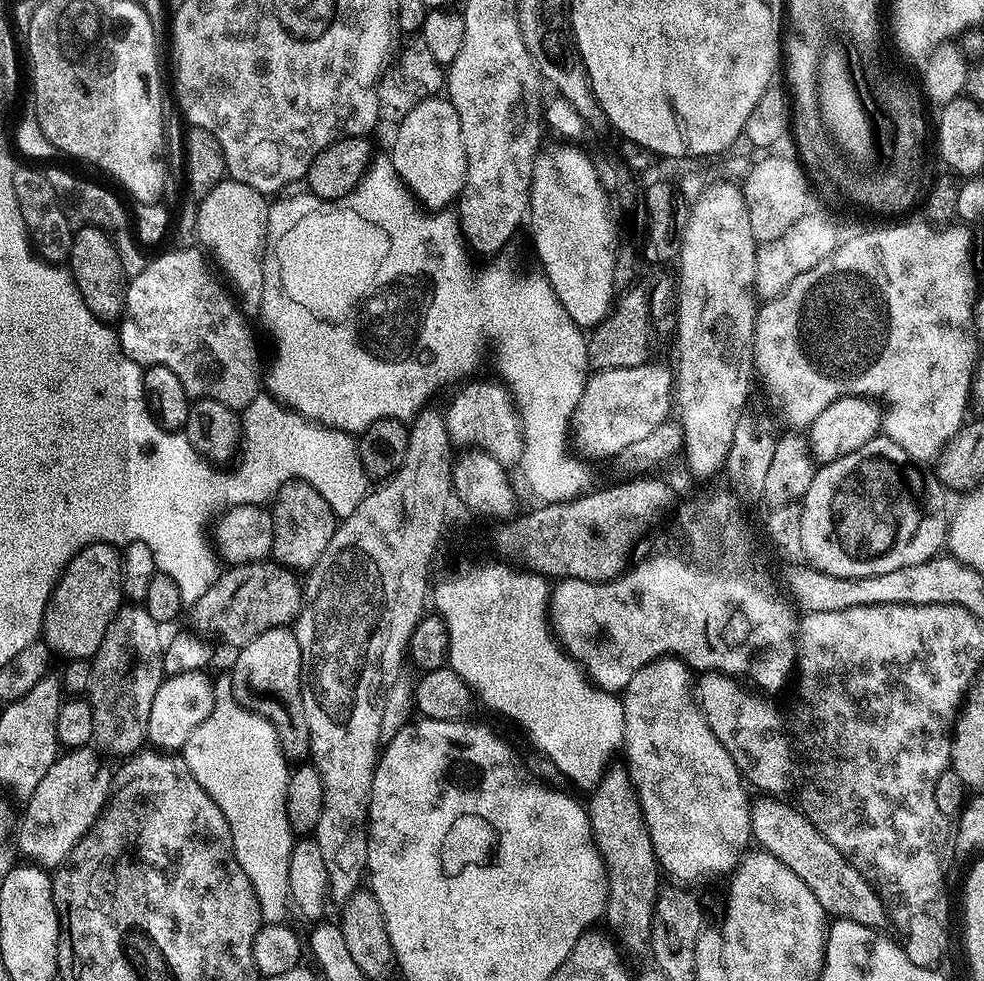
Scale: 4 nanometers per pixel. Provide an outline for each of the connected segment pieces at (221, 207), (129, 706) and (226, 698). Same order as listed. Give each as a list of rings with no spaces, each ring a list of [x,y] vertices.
[[[231,178],[220,180],[218,186],[214,186],[214,190],[207,192],[200,200],[198,226],[196,227],[199,243],[202,245],[203,251],[214,261],[214,264],[214,259],[216,259],[217,265],[215,264],[215,267],[219,269],[222,276],[222,271],[224,271],[225,277],[223,276],[223,279],[231,285],[239,303],[244,306],[256,304],[264,296],[264,244],[266,245],[268,240],[269,207],[270,204],[265,193],[254,190],[250,186]]]
[[[125,603],[112,616],[110,626],[106,626],[106,634],[102,638],[102,646],[98,646],[95,656],[91,657],[92,677],[86,693],[86,699],[94,714],[94,740],[101,744],[112,756],[127,758],[143,749],[148,738],[150,722],[150,705],[154,703],[154,694],[158,694],[158,686],[162,686],[165,678],[164,649],[165,641],[160,641],[161,625],[150,618],[150,614],[139,603]]]
[[[217,679],[214,687],[214,706],[184,743],[182,755],[198,786],[214,798],[218,810],[226,814],[226,822],[230,822],[234,855],[246,878],[250,878],[250,886],[254,886],[261,921],[282,924],[288,908],[290,912],[288,871],[294,843],[284,805],[290,764],[280,749],[278,734],[270,721],[243,708],[232,697],[232,685],[227,679]]]

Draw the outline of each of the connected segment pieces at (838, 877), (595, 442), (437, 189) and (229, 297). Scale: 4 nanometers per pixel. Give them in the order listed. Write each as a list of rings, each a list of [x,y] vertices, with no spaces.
[[[764,794],[759,798],[761,800],[753,799],[750,804],[755,843],[760,843],[757,845],[763,851],[790,866],[790,870],[794,870],[794,874],[798,874],[798,878],[810,886],[814,898],[822,902],[829,917],[849,920],[867,928],[887,929],[890,924],[888,910],[870,881],[858,870],[854,870],[848,859],[838,854],[838,850],[834,850],[826,838],[822,838],[820,831],[804,817],[795,803],[772,794]]]
[[[649,362],[633,368],[601,368],[593,371],[584,384],[582,398],[572,415],[570,444],[589,461],[616,456],[669,419],[674,408],[674,372],[664,364]]]
[[[443,95],[429,96],[418,102],[406,118],[395,125],[396,137],[392,140],[390,159],[394,170],[404,185],[423,205],[440,210],[457,199],[464,190],[468,169],[466,146],[462,142],[462,122],[458,122],[458,110]]]
[[[173,247],[171,251],[164,252],[153,260],[151,257],[145,263],[142,274],[127,281],[124,310],[119,321],[120,328],[118,327],[122,350],[135,364],[166,366],[166,370],[171,370],[178,382],[186,386],[186,394],[193,401],[213,400],[222,402],[222,406],[227,408],[242,410],[250,406],[256,396],[261,395],[262,364],[260,368],[260,360],[256,357],[256,340],[240,313],[241,305],[218,279],[217,273],[210,267],[205,253],[199,247]]]

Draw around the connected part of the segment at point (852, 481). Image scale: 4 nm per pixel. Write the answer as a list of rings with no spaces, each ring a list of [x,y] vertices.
[[[881,434],[875,436],[870,442],[866,442],[866,446],[862,446],[858,450],[854,450],[854,454],[846,454],[842,458],[838,458],[834,462],[825,464],[823,466],[816,468],[816,476],[810,482],[810,490],[806,490],[802,503],[799,505],[801,514],[801,526],[798,529],[798,541],[802,544],[802,550],[806,550],[806,561],[812,567],[816,568],[818,571],[825,572],[828,575],[836,575],[838,579],[860,579],[860,578],[870,578],[874,575],[889,574],[892,570],[899,570],[906,566],[918,566],[919,563],[926,563],[928,560],[932,559],[934,556],[941,555],[942,549],[945,547],[948,538],[948,525],[950,523],[950,507],[948,508],[948,500],[944,495],[946,495],[946,489],[939,480],[936,479],[935,475],[928,474],[928,476],[923,476],[919,472],[917,465],[908,457],[906,450],[902,450],[902,446],[898,446],[898,442],[888,439],[887,436]]]

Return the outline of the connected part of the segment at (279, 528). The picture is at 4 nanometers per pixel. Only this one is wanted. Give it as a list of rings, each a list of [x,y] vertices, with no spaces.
[[[289,482],[283,484],[276,493],[270,511],[274,526],[272,556],[276,563],[293,570],[313,568],[326,550],[330,538],[336,533],[338,523],[338,517],[332,513],[332,508],[326,502],[324,495],[313,484]]]

